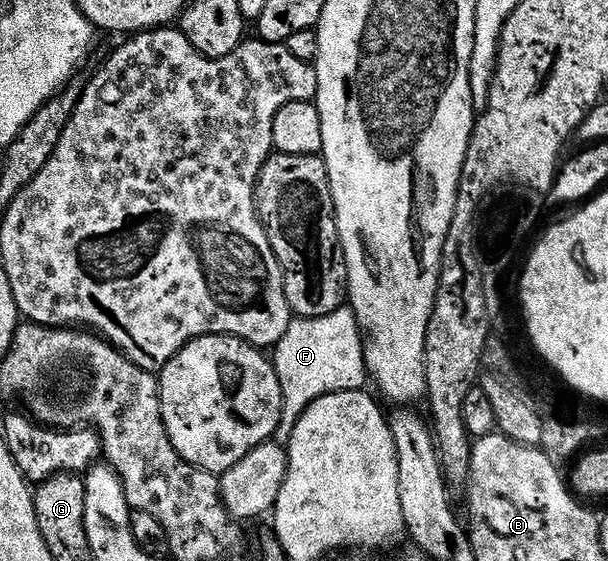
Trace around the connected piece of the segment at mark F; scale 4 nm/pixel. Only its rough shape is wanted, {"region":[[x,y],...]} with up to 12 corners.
{"region":[[354,310],[291,320],[272,353],[287,426],[367,384]]}

